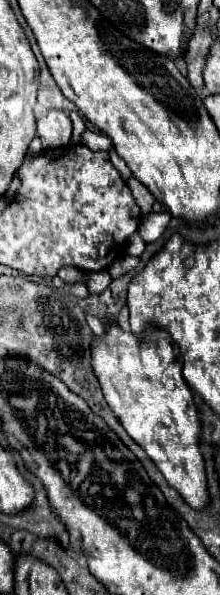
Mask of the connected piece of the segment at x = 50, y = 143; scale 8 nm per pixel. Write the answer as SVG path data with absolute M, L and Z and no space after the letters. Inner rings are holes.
M50 110L44 118L38 120L38 136L44 150L62 148L68 144L72 134L72 122L64 110Z

